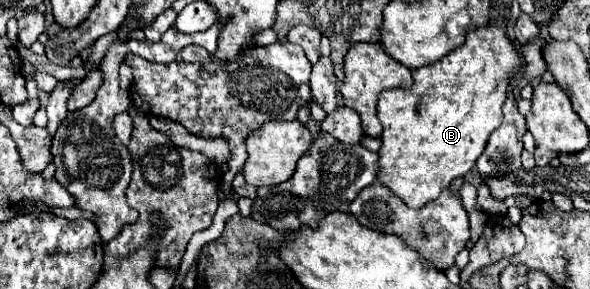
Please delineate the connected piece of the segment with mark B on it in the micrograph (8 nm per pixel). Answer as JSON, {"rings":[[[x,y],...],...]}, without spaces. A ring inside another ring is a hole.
{"rings":[[[486,24],[486,26],[478,26],[476,30],[472,30],[468,36],[466,36],[466,42],[464,46],[452,50],[452,54],[446,54],[444,58],[440,58],[438,62],[432,62],[432,64],[426,64],[426,66],[420,66],[416,70],[412,70],[412,78],[414,78],[414,84],[412,88],[408,90],[384,90],[378,98],[378,120],[384,124],[384,132],[380,136],[382,140],[382,150],[380,150],[380,172],[378,172],[378,180],[382,184],[386,184],[394,194],[398,194],[410,208],[422,208],[426,202],[430,200],[436,200],[440,196],[442,190],[446,190],[450,186],[450,180],[452,178],[458,178],[458,176],[466,176],[472,166],[476,164],[478,156],[482,154],[482,150],[486,148],[486,142],[490,138],[490,134],[502,124],[502,106],[506,102],[506,96],[508,96],[508,88],[514,84],[514,78],[518,72],[522,72],[522,56],[520,56],[520,50],[516,48],[516,44],[506,36],[504,28],[496,26],[496,24]]]}

